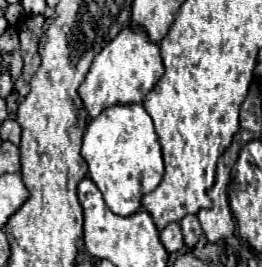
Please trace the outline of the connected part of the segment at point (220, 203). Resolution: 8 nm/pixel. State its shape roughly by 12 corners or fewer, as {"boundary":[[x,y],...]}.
{"boundary":[[233,135],[217,163],[215,183],[207,191],[211,209],[197,217],[209,243],[235,229],[227,203],[229,171],[245,141]]}

